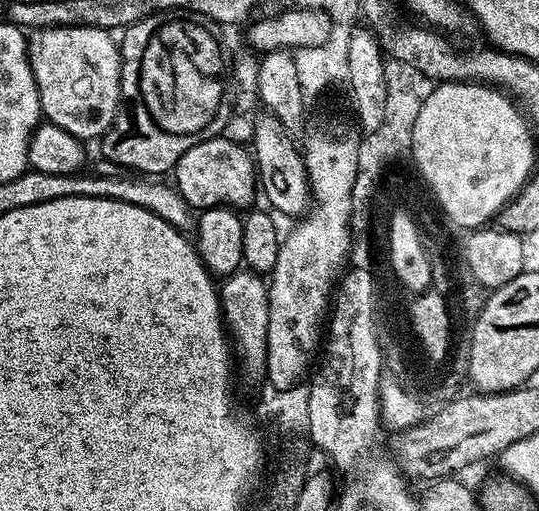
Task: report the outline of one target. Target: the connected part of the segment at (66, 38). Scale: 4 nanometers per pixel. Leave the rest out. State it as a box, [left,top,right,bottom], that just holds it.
[28,26,120,138]

